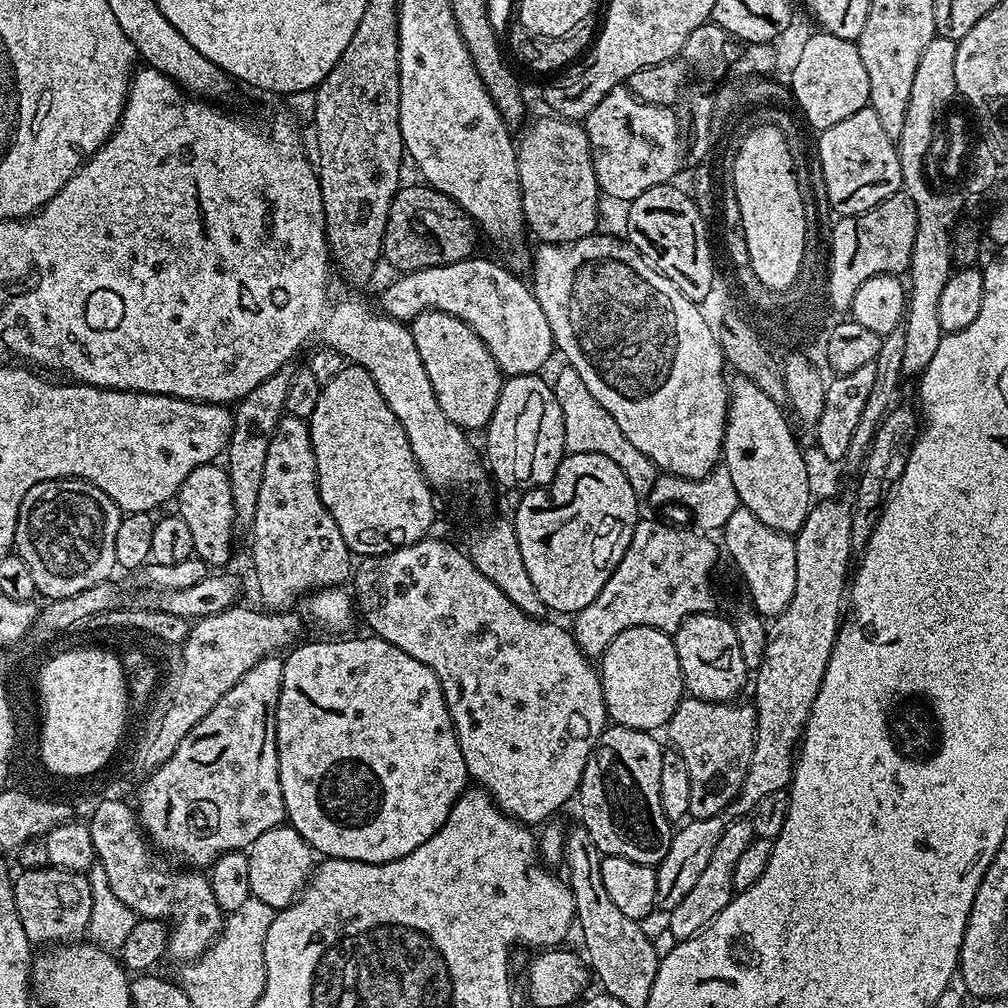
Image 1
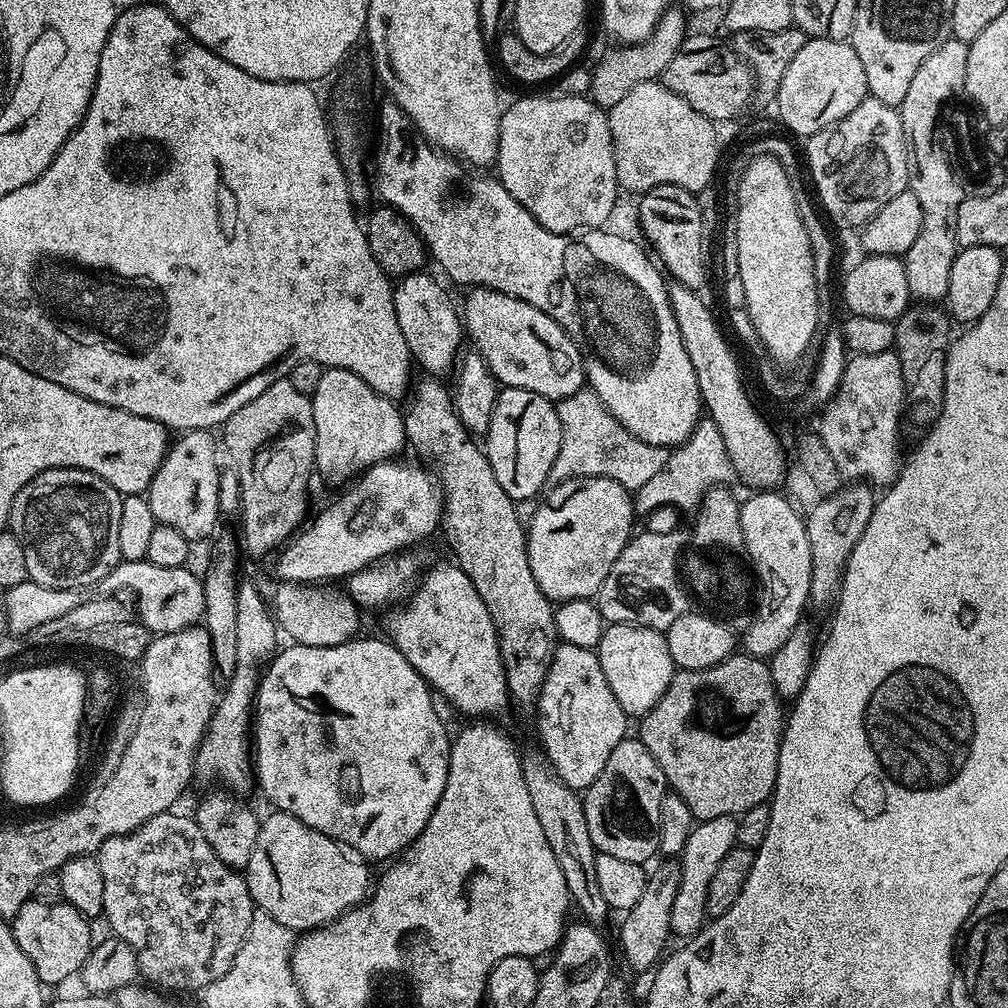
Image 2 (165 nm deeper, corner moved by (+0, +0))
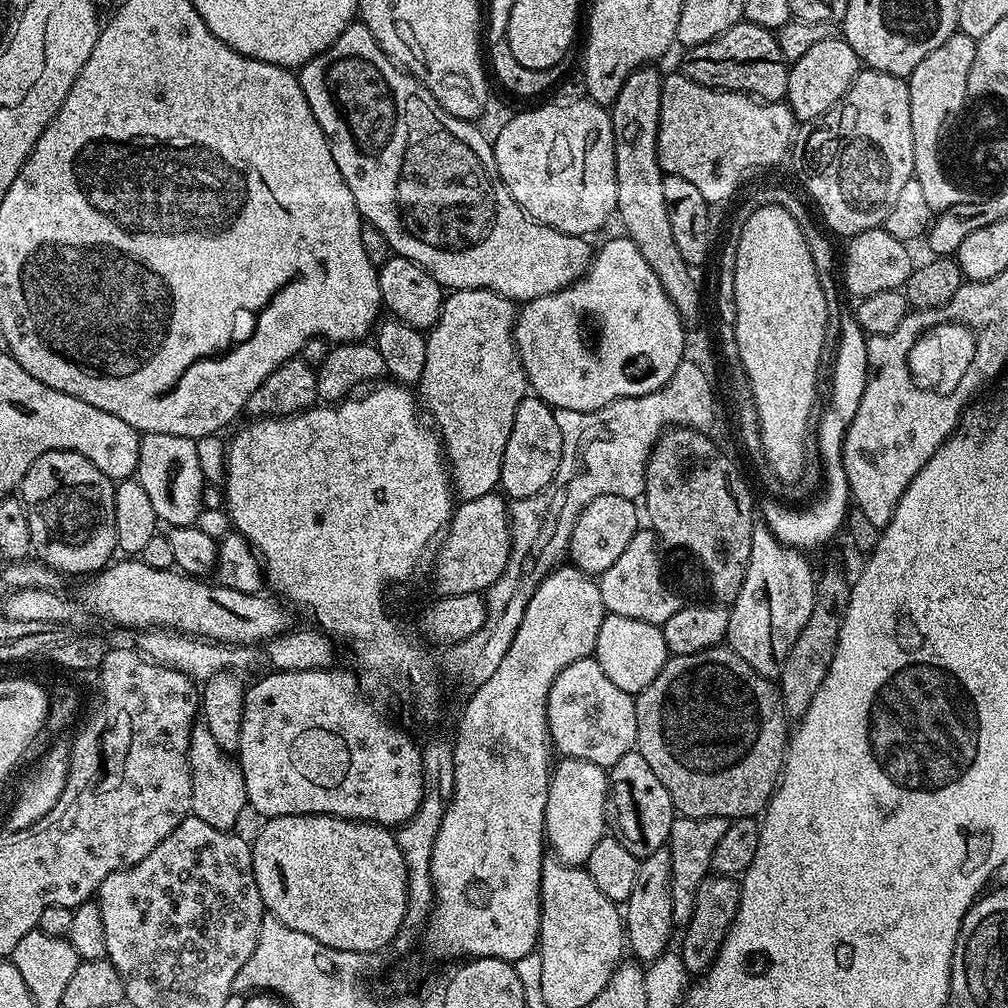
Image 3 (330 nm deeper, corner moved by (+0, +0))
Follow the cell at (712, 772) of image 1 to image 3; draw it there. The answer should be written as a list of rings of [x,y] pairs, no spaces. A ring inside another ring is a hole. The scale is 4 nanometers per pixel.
[[[727,646],[707,648],[698,654],[669,655],[658,678],[636,697],[635,751],[646,758],[658,782],[666,786],[672,807],[681,816],[724,816],[731,822],[744,816],[759,817],[780,783],[790,739],[789,717],[780,701],[780,689],[769,677],[758,674]]]

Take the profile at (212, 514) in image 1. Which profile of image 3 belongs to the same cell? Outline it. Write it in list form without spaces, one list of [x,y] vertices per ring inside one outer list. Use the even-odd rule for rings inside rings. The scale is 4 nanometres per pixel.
[[[143,433],[140,437],[140,461],[136,467],[136,476],[142,490],[150,497],[157,521],[177,528],[187,524],[196,524],[202,511],[200,499],[204,496],[206,481],[199,462],[197,441],[191,436],[174,434]]]

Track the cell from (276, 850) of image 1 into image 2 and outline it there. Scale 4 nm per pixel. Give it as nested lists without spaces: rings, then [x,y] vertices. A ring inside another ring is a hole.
[[[272,810],[269,813],[268,817],[260,820],[258,842],[254,842],[254,854],[250,854],[250,862],[246,869],[252,903],[259,911],[270,914],[270,918],[282,922],[282,926],[291,928],[293,933],[303,934],[314,928],[324,927],[325,924],[339,918],[343,912],[358,907],[368,899],[370,880],[368,884],[367,863],[353,858],[329,836],[306,826],[288,812]]]

